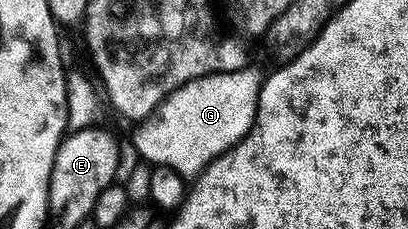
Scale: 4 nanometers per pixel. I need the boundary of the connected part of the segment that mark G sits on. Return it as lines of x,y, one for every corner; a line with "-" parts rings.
245,68
238,71
226,71
228,78
217,78
214,73
194,79
196,86
189,86
186,83
178,87
178,102
176,102
176,167
170,164
174,172
181,175
185,180
195,179
206,169
212,161
220,154
226,153
235,142
241,142
246,132
254,124
256,109
258,108
258,96
260,95
260,84
262,74
253,68

